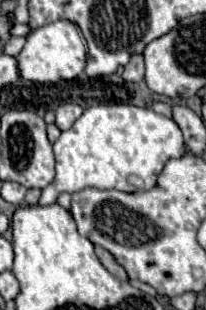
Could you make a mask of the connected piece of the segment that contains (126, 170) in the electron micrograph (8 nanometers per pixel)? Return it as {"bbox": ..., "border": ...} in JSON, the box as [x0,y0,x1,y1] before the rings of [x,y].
{"bbox":[38,103,185,205],"border":[[[127,103],[95,105],[83,111],[73,127],[53,143],[55,151],[55,179],[43,189],[38,204],[51,205],[59,193],[75,193],[87,187],[137,191],[131,175],[143,181],[143,189],[151,189],[169,159],[185,153],[183,135],[171,117],[159,115],[147,107]]]}

